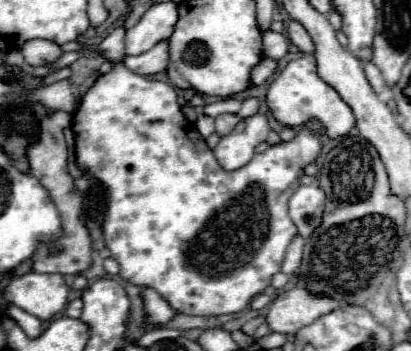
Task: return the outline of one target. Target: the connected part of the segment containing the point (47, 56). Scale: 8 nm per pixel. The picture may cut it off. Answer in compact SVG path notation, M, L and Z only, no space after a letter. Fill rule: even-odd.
M35 38L35 40L27 40L23 46L21 46L21 52L25 56L25 60L33 66L45 66L47 62L55 62L63 52L61 48L51 42L51 40L41 40L41 38Z

